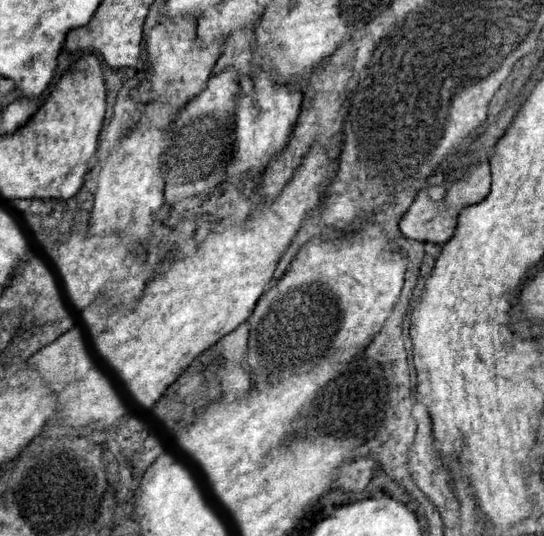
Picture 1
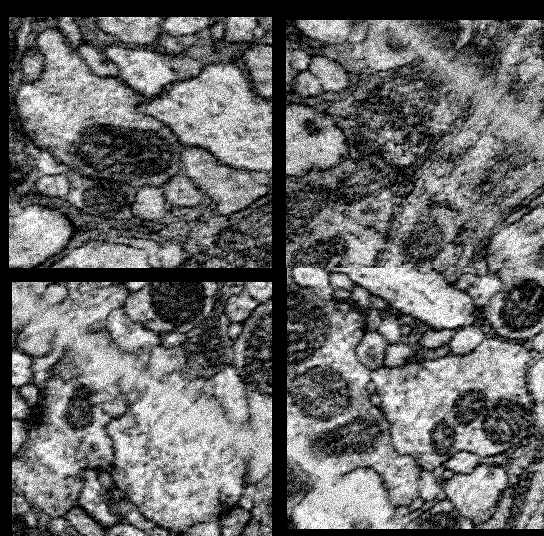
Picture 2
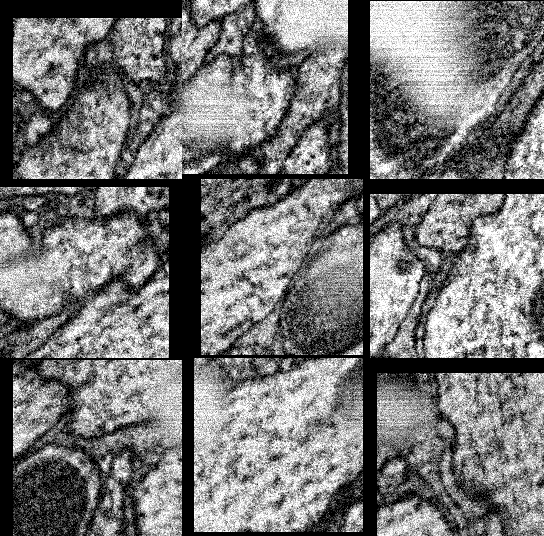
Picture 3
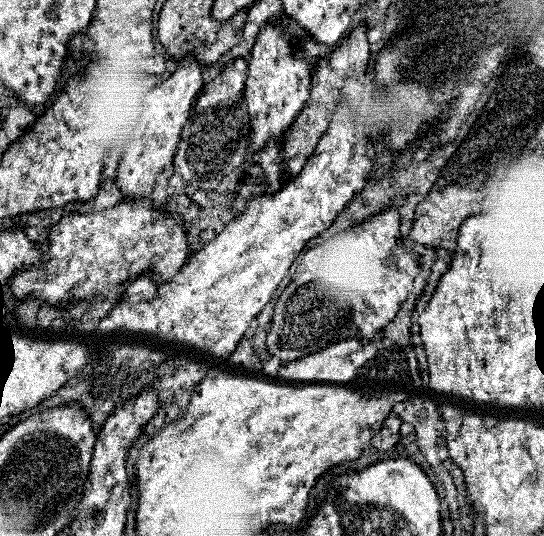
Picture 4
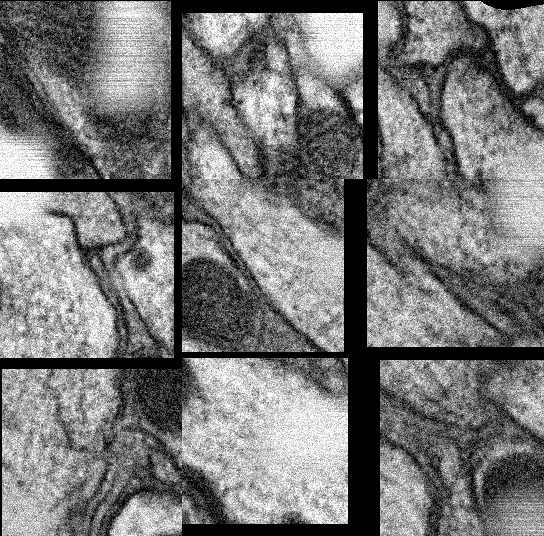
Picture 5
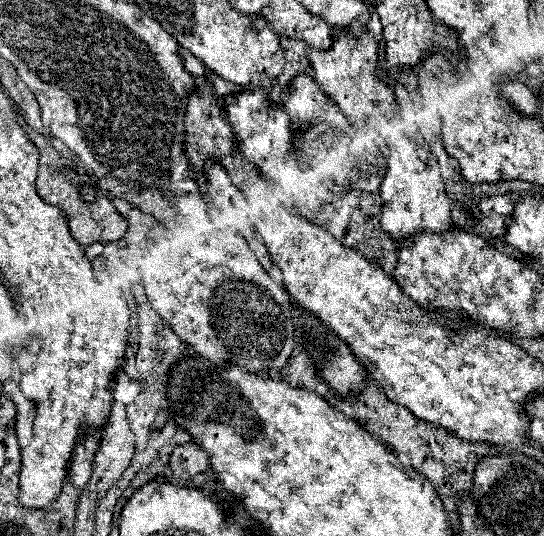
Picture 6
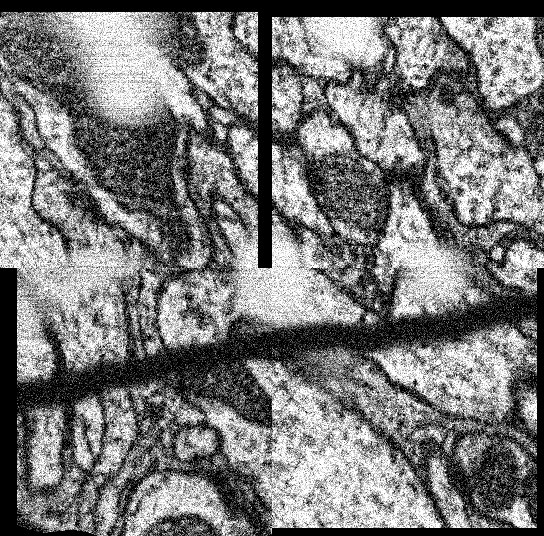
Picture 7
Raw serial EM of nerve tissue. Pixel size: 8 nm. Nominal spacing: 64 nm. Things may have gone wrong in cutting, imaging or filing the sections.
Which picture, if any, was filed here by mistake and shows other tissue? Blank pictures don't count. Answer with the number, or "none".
2

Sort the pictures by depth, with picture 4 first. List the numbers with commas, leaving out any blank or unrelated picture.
4, 5, 3, 1, 6, 7

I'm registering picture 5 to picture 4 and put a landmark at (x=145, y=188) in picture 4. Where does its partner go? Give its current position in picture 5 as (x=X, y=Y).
(x=410, y=170)

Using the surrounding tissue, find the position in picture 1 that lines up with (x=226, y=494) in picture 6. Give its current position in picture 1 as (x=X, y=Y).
(x=308, y=513)

